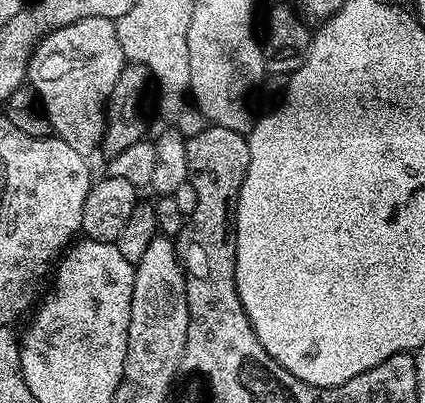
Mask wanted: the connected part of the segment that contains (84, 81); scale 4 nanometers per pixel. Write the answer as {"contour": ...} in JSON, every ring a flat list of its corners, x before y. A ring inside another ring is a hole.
{"contour":[[80,18,80,22,72,22,72,26,64,26,60,30,50,32,42,41,40,41,37,48,31,51,30,70,28,73,29,87,33,88,35,94,42,99,42,109,45,110,46,117,50,120,53,135,64,142,68,142,68,146,72,146,72,150,76,150,76,154,89,157,91,155,90,151,92,151,93,148,97,149,99,145,101,145,104,113,108,99,108,78,117,76,120,69,123,67,123,64,124,57,122,55,122,47,120,46,120,38,116,38,116,26,114,25,114,21,109,20,108,18]]}

